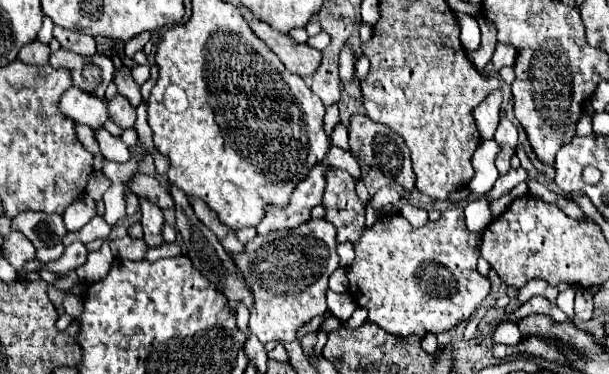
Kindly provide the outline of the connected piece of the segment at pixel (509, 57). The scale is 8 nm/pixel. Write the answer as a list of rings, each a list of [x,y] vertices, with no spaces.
[[[497,43],[491,62],[496,70],[500,71],[503,67],[513,66],[516,60],[516,55],[517,51],[513,45]]]

